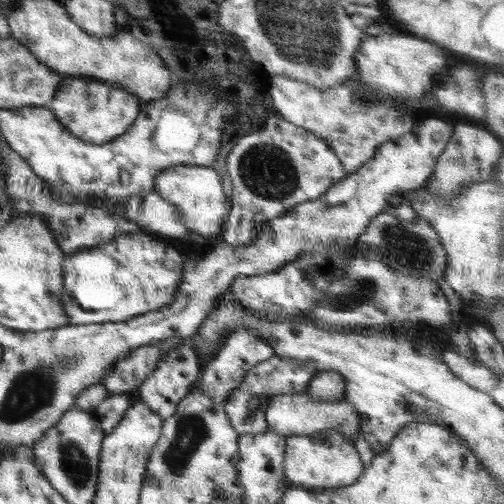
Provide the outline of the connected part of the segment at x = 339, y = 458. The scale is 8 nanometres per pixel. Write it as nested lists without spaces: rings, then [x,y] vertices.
[[[327,429],[314,435],[286,437],[283,468],[293,487],[330,491],[351,486],[364,473],[365,465],[353,444],[338,431]]]

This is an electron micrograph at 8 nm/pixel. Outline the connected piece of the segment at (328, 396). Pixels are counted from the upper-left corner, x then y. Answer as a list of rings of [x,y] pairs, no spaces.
[[[340,371],[318,372],[310,380],[305,392],[316,402],[325,403],[342,400],[346,390],[346,381]]]

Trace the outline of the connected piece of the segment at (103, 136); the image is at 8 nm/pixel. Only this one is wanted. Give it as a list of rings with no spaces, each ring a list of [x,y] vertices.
[[[62,75],[62,81],[48,107],[72,135],[86,142],[102,144],[119,137],[130,128],[141,109],[139,98],[126,90],[110,86],[106,81]]]

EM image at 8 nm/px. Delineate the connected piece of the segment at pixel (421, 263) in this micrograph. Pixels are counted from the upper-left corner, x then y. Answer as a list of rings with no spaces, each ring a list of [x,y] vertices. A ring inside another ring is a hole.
[[[386,210],[372,218],[367,230],[358,238],[359,248],[380,248],[383,261],[402,276],[412,278],[428,278],[438,282],[446,276],[448,268],[448,253],[440,242],[440,237],[433,231],[430,221],[426,217],[416,214],[415,222],[399,219],[392,210]]]

